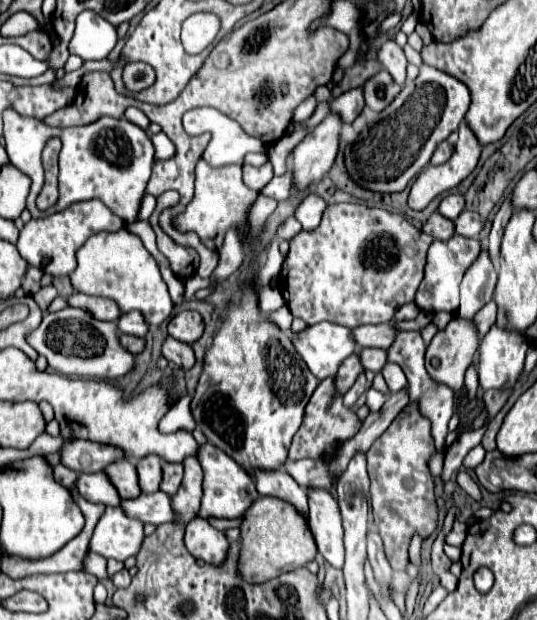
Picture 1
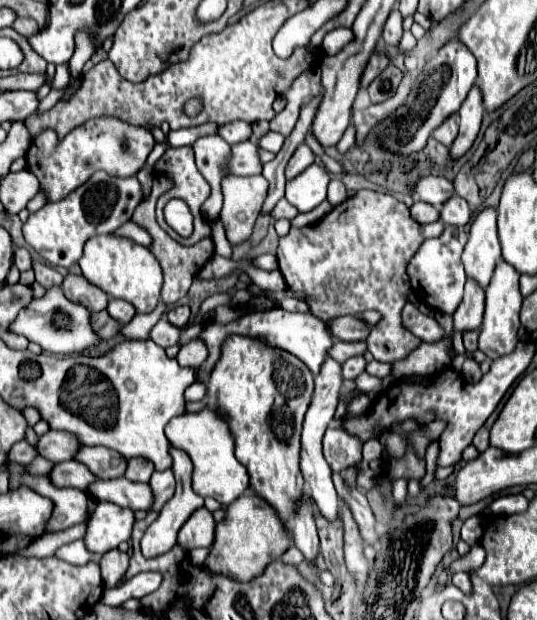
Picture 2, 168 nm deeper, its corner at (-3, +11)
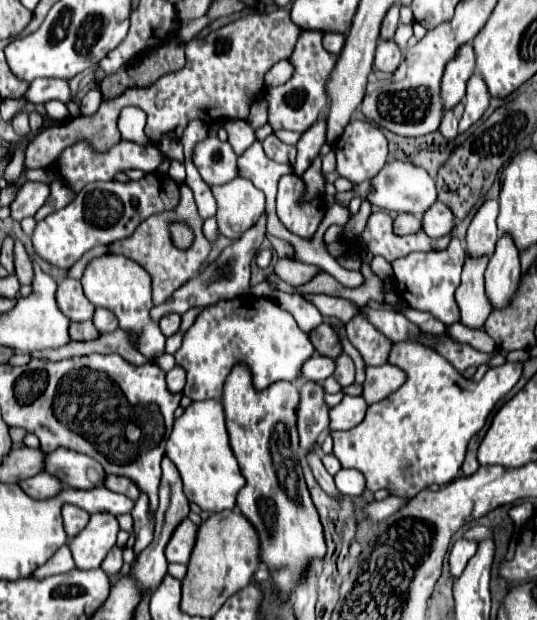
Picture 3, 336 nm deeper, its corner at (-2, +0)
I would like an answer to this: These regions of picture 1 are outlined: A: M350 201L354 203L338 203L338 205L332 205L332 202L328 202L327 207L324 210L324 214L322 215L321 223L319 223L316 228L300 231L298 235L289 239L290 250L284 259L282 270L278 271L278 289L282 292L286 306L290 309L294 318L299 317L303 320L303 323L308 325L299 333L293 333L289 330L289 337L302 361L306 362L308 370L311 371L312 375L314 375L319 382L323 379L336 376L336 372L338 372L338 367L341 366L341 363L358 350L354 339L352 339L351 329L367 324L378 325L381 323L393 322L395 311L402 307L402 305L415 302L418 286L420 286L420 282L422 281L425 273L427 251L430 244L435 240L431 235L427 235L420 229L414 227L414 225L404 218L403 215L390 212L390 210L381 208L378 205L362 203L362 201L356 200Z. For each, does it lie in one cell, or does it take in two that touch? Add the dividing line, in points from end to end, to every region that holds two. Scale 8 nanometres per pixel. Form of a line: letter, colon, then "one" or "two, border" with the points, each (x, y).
A: two, border (308, 326), (315, 322), (328, 320), (341, 324), (350, 330)

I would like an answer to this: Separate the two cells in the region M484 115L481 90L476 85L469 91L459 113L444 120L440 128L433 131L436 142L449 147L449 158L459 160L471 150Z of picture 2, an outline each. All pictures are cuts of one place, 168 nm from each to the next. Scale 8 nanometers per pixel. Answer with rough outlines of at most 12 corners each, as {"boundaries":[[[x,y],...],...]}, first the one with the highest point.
{"boundaries":[[[481,90],[469,91],[458,113],[458,135],[449,158],[459,160],[479,134],[484,106]],[[458,113],[444,120],[440,128],[433,131],[434,140],[453,145],[458,135]]]}

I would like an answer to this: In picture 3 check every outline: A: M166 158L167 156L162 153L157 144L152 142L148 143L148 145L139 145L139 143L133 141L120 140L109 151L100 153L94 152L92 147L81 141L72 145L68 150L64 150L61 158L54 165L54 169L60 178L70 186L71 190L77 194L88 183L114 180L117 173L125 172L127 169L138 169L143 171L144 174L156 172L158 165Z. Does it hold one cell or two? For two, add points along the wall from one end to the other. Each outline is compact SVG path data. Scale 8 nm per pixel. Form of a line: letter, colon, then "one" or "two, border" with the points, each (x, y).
A: one

